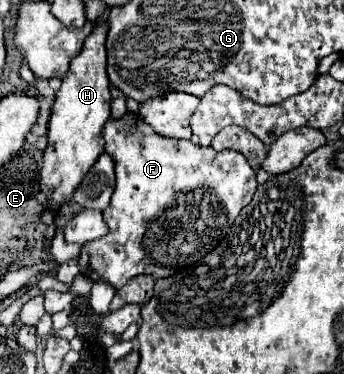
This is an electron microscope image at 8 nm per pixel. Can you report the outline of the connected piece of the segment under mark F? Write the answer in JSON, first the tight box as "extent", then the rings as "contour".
{"extent":[79,114,257,290],"contour":[[[135,114],[109,120],[103,128],[103,136],[107,142],[105,152],[115,160],[117,186],[109,208],[103,212],[109,234],[87,242],[81,250],[79,268],[91,282],[103,280],[119,290],[133,276],[151,274],[153,278],[165,278],[195,264],[223,240],[237,214],[251,202],[257,190],[255,170],[247,164],[243,154],[235,150],[215,152],[211,146],[203,148],[191,140],[163,138]]]}

